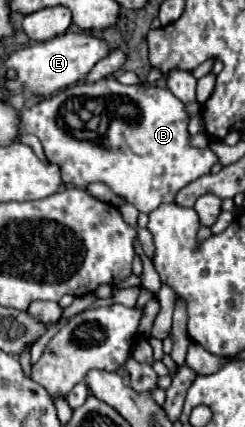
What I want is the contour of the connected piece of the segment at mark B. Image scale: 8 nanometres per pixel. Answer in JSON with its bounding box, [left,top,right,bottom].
[20,77,218,213]

